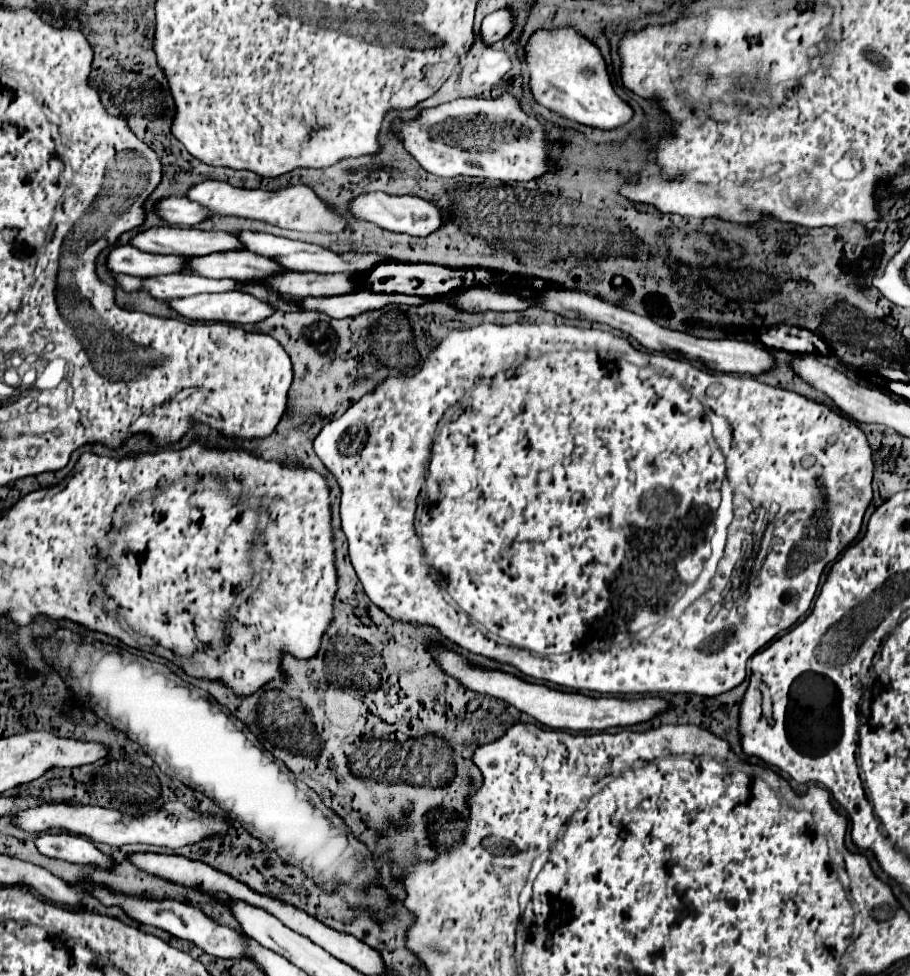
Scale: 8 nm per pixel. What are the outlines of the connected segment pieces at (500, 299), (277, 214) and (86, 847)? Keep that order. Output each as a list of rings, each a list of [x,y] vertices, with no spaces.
[[[467,289],[455,299],[459,309],[477,313],[477,311],[523,311],[531,305],[517,299],[517,295],[507,295],[501,291],[489,289]]]
[[[207,179],[203,183],[191,185],[189,191],[185,191],[185,197],[203,205],[211,213],[261,219],[261,221],[267,221],[267,223],[283,227],[283,229],[339,231],[345,227],[345,221],[339,215],[331,213],[331,209],[307,185],[293,185],[293,187],[279,189],[279,191],[265,191],[265,189],[241,189],[241,187],[233,187],[225,181]]]
[[[43,835],[35,839],[35,845],[45,857],[63,859],[77,865],[95,865],[105,871],[115,867],[111,855],[101,853],[89,839],[79,835]]]

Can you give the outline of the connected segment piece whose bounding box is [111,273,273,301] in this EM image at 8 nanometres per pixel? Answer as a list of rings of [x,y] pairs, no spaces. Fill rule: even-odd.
[[[111,273],[111,277],[115,279],[115,283],[125,291],[125,293],[133,293],[133,291],[147,291],[151,297],[155,299],[179,299],[179,297],[191,297],[191,295],[199,295],[199,293],[221,293],[221,291],[233,291],[233,289],[241,289],[247,291],[251,295],[257,295],[261,301],[263,299],[273,299],[273,291],[269,293],[269,289],[259,287],[259,285],[245,285],[239,287],[237,281],[231,279],[207,279],[207,277],[199,277],[199,275],[189,275],[189,273],[173,273],[173,275],[155,275],[155,277],[133,277],[133,275],[125,275],[125,273]]]

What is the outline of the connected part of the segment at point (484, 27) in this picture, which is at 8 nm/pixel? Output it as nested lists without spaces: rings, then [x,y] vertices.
[[[501,9],[495,11],[491,15],[487,15],[481,23],[481,41],[489,47],[495,41],[501,41],[503,37],[507,37],[507,33],[511,31],[513,23],[511,23],[511,13]]]

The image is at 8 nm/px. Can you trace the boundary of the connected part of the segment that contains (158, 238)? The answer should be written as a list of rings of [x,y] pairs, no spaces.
[[[151,227],[137,233],[129,245],[153,255],[209,255],[215,251],[239,251],[243,245],[225,231],[201,231],[195,227]]]

